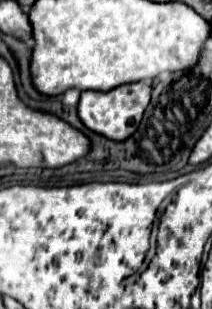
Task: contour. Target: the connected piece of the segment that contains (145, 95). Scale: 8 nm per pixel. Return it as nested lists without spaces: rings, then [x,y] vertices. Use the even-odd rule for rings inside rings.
[[[138,81],[138,83],[128,83],[128,85],[120,85],[108,93],[100,93],[100,91],[82,91],[80,95],[80,103],[78,103],[78,117],[82,119],[82,123],[96,131],[96,133],[104,133],[104,137],[108,139],[126,139],[128,135],[132,135],[132,131],[136,131],[148,103],[150,103],[150,95],[152,95],[152,83],[150,81]]]

